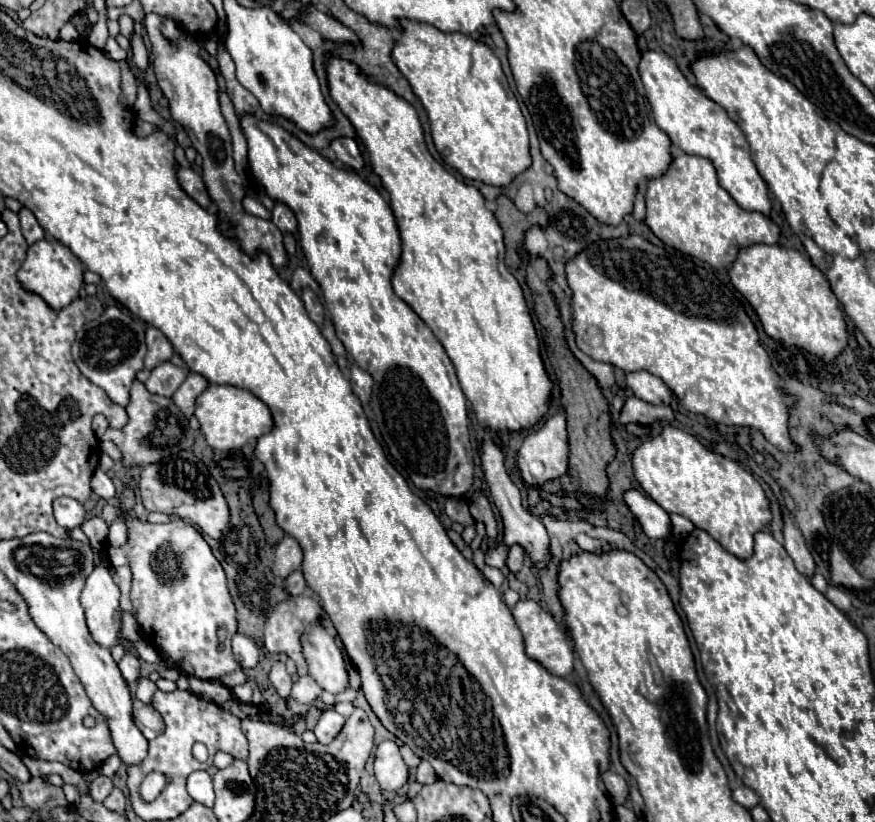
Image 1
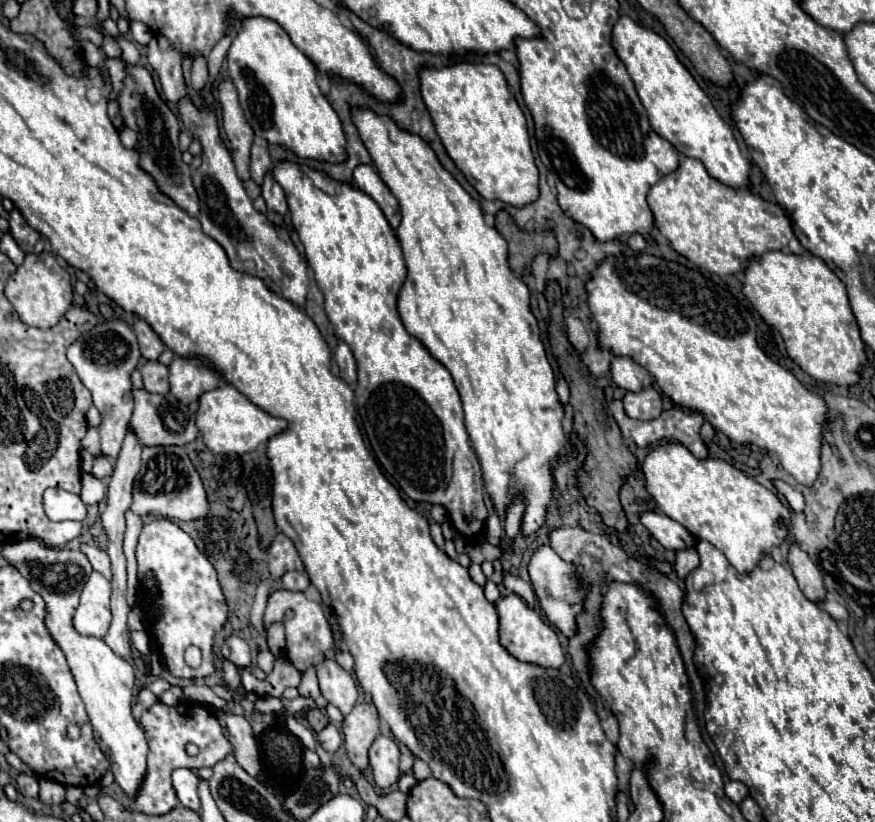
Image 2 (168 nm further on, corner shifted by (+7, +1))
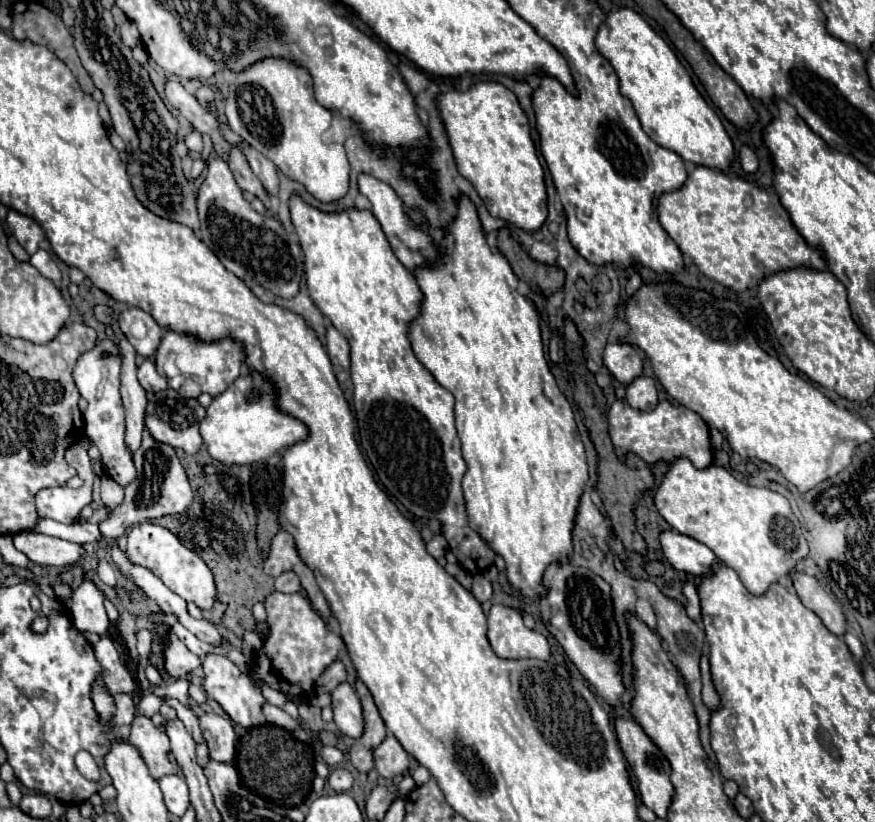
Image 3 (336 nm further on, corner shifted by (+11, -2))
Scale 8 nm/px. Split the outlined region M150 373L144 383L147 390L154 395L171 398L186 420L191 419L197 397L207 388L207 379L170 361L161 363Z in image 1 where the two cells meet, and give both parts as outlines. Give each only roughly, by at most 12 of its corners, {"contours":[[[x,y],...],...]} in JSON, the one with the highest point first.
{"contours":[[[167,361],[144,383],[154,395],[170,398],[190,370]],[[190,372],[170,398],[189,420],[208,381]]]}

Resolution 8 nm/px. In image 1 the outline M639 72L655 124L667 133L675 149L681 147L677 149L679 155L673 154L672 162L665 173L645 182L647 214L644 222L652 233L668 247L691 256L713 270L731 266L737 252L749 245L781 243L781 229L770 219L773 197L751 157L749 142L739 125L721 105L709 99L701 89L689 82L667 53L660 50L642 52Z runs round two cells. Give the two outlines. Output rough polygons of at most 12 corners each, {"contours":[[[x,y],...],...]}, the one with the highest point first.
{"contours":[[[665,52],[639,72],[655,124],[741,209],[773,197],[727,111]],[[682,151],[646,180],[645,223],[668,247],[728,268],[781,229],[744,211],[713,163]]]}

